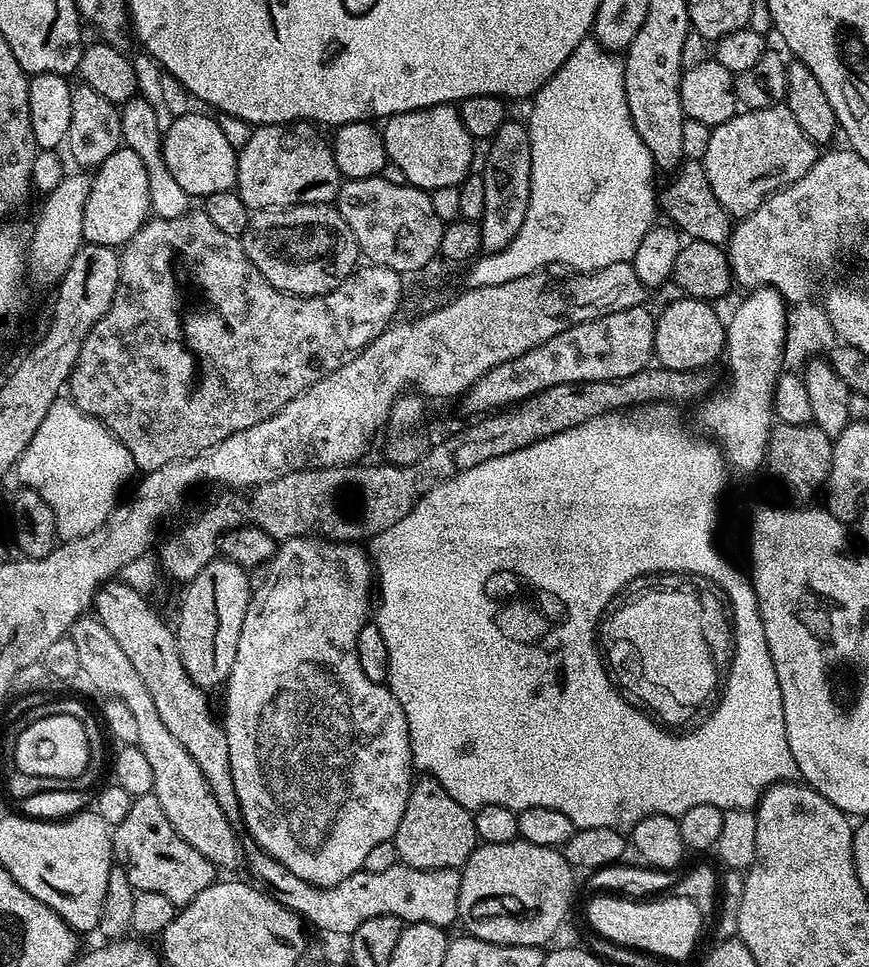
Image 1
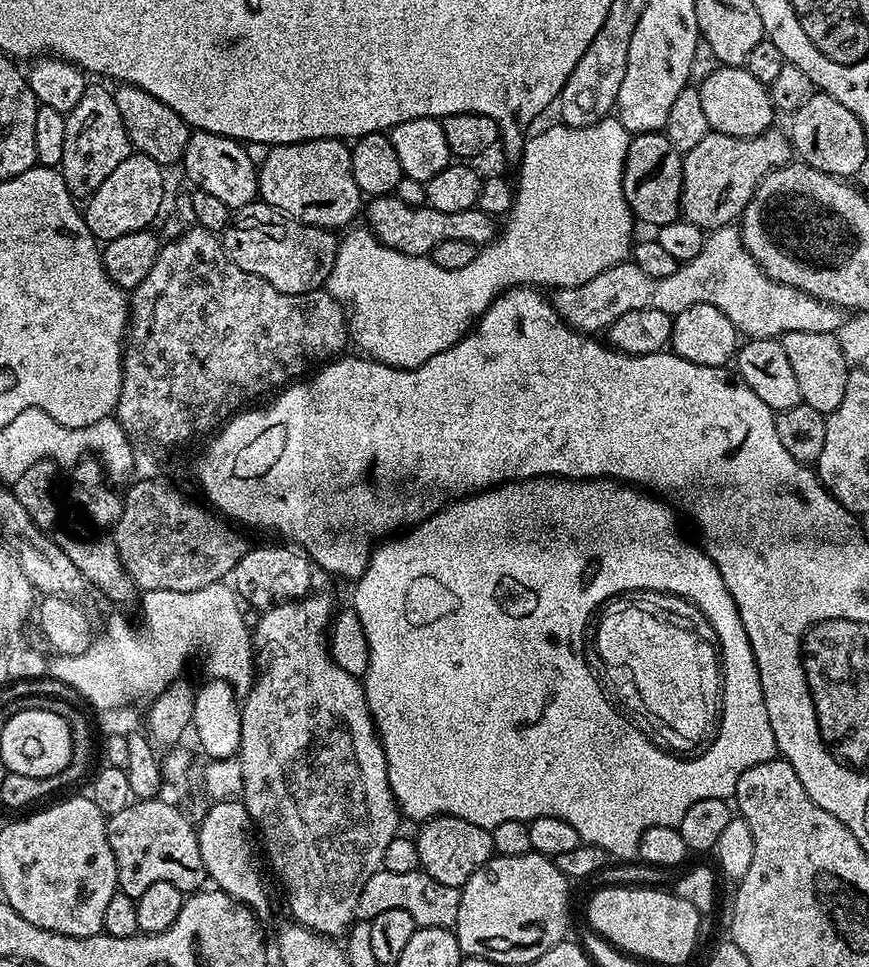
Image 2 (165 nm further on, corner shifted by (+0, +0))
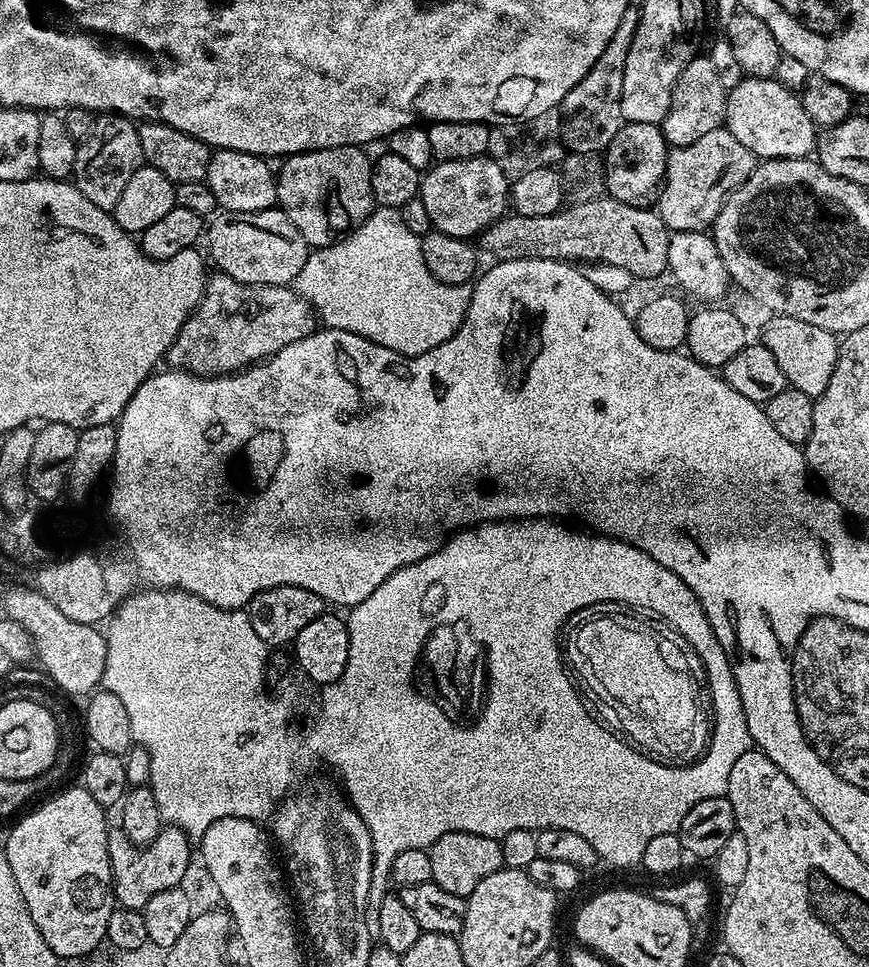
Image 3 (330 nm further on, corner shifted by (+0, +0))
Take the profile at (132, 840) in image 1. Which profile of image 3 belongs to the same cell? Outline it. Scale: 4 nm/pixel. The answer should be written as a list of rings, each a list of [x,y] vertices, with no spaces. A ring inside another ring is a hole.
[[[165,826],[160,829],[158,838],[154,842],[138,846],[126,838],[123,828],[109,827],[108,857],[112,871],[112,891],[114,900],[121,908],[135,908],[143,910],[146,902],[154,898],[154,894],[162,894],[162,890],[179,888],[185,882],[184,875],[188,872],[188,863],[194,856],[194,848],[190,845],[190,838],[181,828]]]

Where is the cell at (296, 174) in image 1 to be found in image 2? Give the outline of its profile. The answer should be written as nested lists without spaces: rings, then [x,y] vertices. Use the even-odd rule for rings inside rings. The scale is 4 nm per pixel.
[[[307,140],[269,147],[266,162],[258,166],[259,199],[300,224],[347,229],[362,212],[362,194],[354,182],[351,157],[351,147],[342,140]]]

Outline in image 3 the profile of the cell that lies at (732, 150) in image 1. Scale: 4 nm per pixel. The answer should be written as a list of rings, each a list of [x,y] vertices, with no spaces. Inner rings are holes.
[[[722,126],[718,130],[710,130],[698,142],[690,142],[690,146],[681,148],[669,147],[668,161],[666,162],[666,174],[664,175],[664,187],[660,190],[658,211],[664,220],[669,233],[673,232],[703,232],[716,220],[716,215],[722,210],[725,200],[731,192],[742,182],[748,180],[748,176],[756,169],[758,158],[742,142],[730,134],[727,127]]]

